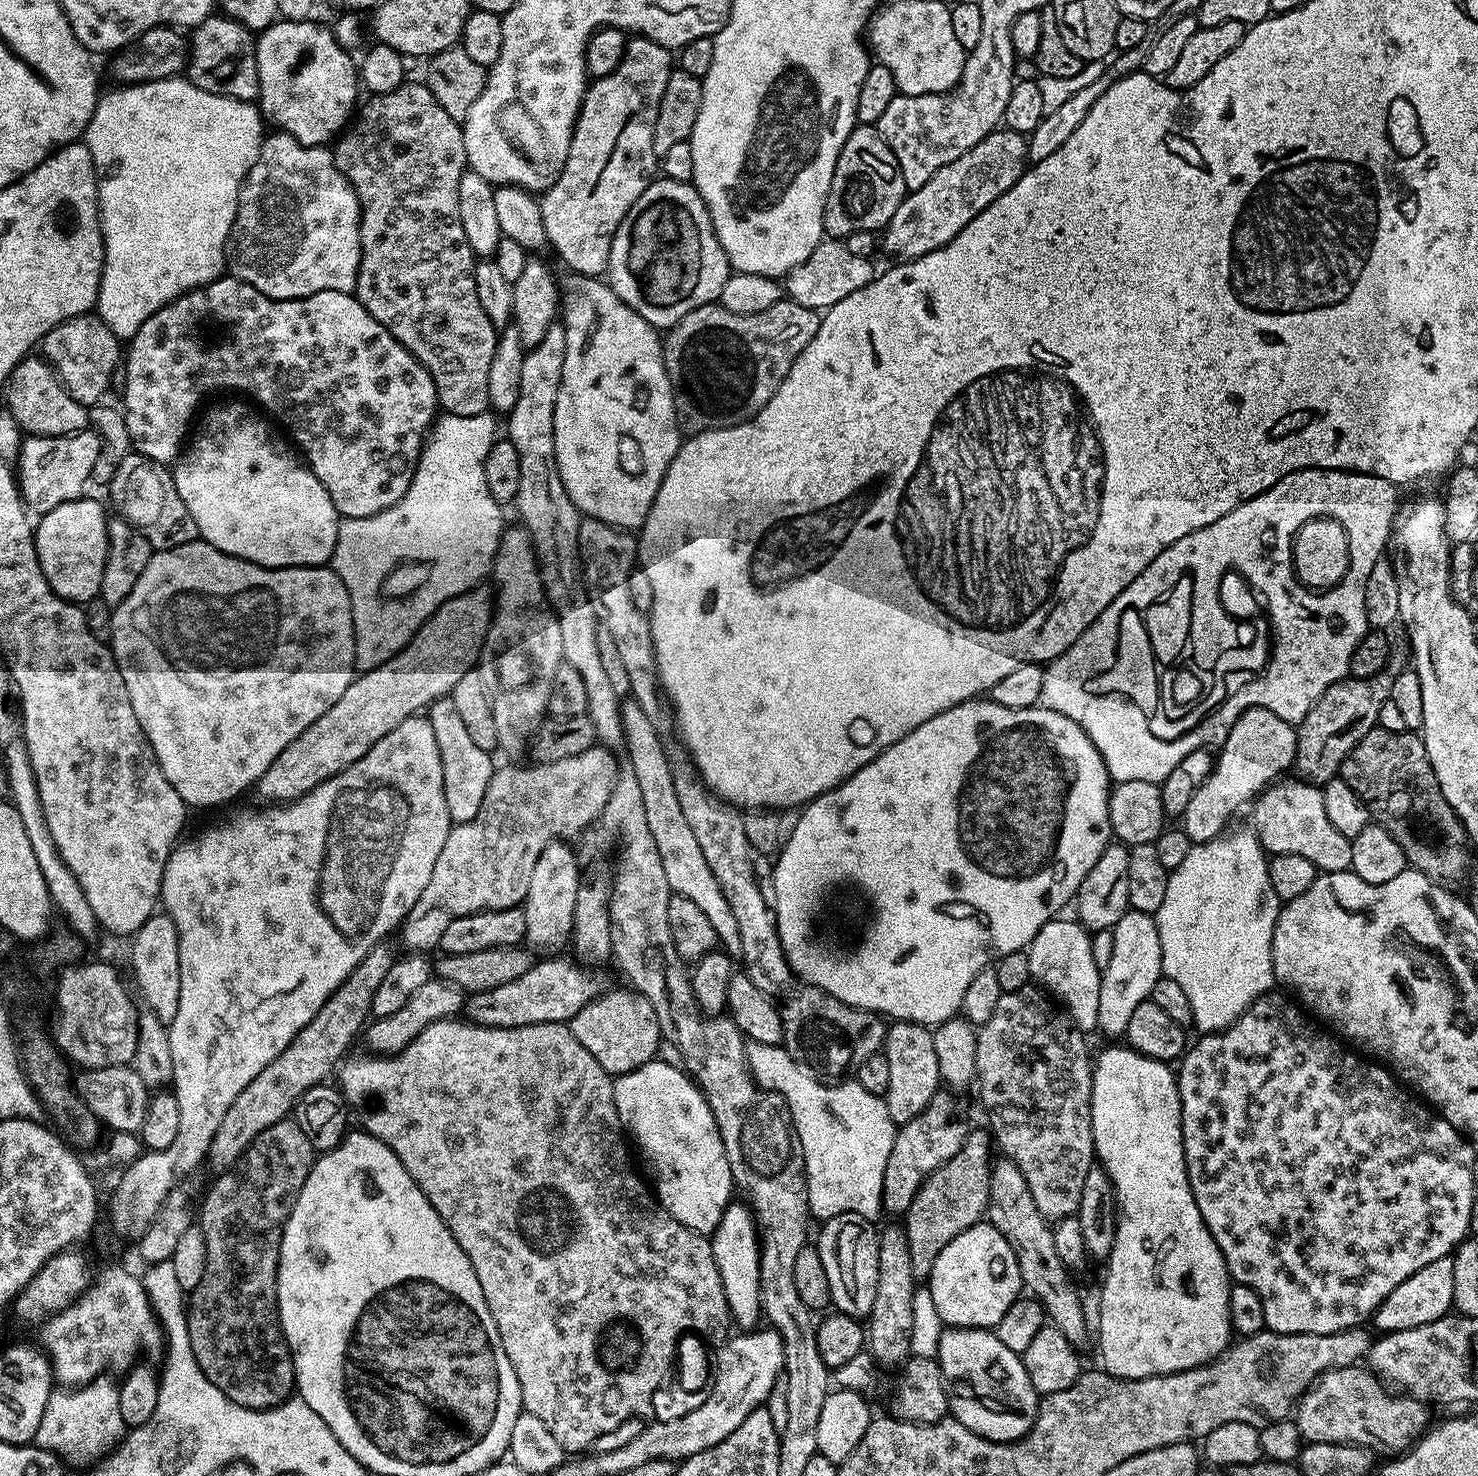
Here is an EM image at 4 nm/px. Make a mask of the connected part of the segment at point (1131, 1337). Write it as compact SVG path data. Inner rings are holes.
M1127 1046L1104 1048L1100 1057L1095 1057L1092 1066L1092 1133L1096 1147L1096 1160L1112 1183L1112 1192L1116 1195L1116 1233L1114 1246L1106 1258L1108 1269L1104 1272L1104 1285L1100 1288L1100 1360L1103 1371L1120 1380L1141 1380L1151 1376L1169 1376L1175 1372L1185 1372L1224 1354L1233 1343L1232 1319L1230 1318L1230 1290L1232 1284L1228 1267L1224 1261L1218 1242L1207 1229L1198 1203L1191 1192L1184 1157L1184 1139L1182 1138L1182 1110L1180 1109L1180 1087L1176 1084L1177 1073L1172 1072L1167 1063L1143 1056Z

